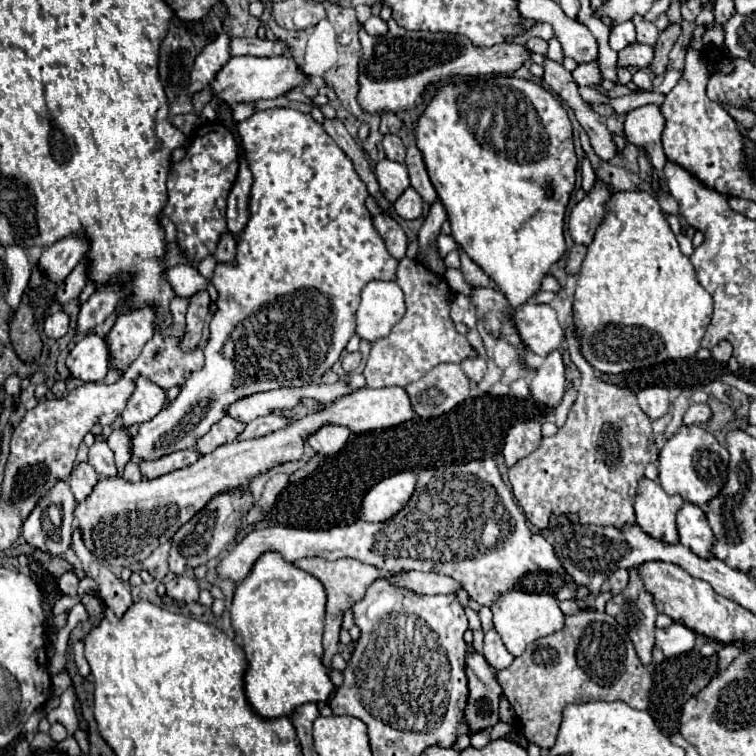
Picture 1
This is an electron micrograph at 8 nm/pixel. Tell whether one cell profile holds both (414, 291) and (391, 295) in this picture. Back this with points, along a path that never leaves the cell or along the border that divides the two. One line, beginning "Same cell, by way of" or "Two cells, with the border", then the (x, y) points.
Two cells, with the border (373, 343), (388, 336), (393, 326), (398, 324), (405, 315), (404, 292), (395, 281)

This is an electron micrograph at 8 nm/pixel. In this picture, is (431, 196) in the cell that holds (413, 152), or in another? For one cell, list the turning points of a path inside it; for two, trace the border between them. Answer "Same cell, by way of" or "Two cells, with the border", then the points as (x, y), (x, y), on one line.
Same cell, by way of (425, 186)

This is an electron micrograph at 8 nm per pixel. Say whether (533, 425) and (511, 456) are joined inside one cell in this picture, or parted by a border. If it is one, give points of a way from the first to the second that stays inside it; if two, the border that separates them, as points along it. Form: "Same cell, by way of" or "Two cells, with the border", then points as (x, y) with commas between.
Same cell, by way of (517, 433)

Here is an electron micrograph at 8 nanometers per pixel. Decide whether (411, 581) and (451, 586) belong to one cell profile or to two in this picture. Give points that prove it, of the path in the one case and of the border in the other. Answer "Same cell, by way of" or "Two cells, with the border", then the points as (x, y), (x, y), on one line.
Same cell, by way of (431, 586)

